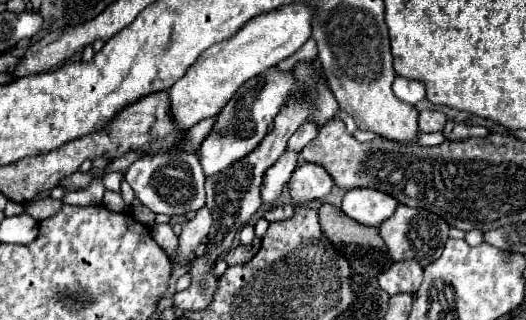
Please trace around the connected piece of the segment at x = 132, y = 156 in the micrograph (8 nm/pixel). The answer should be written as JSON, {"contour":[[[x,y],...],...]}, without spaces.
{"contour":[[[127,152],[125,156],[121,156],[121,158],[113,160],[113,162],[109,162],[107,172],[109,172],[109,170],[121,170],[121,172],[125,172],[125,170],[129,168],[129,164],[131,164],[133,160],[141,158],[141,156],[145,156],[145,154],[143,154],[143,152]]]}

